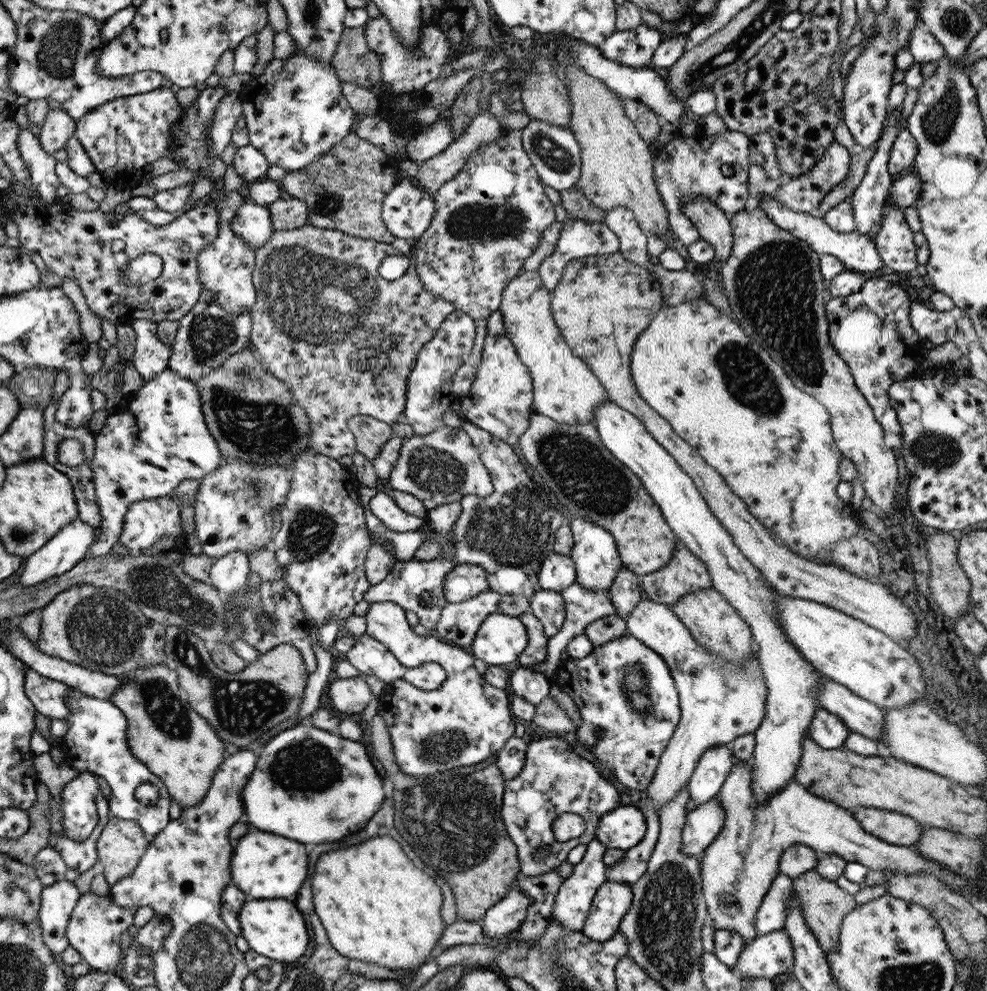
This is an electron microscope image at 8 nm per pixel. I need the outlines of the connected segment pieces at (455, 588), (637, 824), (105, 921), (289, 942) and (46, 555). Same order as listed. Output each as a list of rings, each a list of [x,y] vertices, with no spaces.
[[[459,564],[446,574],[442,590],[448,603],[462,602],[490,589],[486,570],[476,564]]]
[[[621,805],[600,818],[594,838],[607,849],[627,851],[644,838],[646,831],[644,813],[634,805]]]
[[[82,893],[68,925],[69,947],[74,948],[91,970],[112,972],[120,964],[120,934],[124,934],[137,909],[122,909],[96,893]]]
[[[250,900],[244,904],[239,915],[242,937],[248,941],[250,949],[270,958],[280,965],[294,962],[308,948],[308,928],[300,910],[288,900]]]
[[[80,517],[74,518],[74,520],[64,525],[41,549],[38,549],[37,553],[28,557],[26,566],[24,566],[24,572],[22,572],[19,579],[20,585],[28,588],[69,572],[85,559],[87,550],[94,542],[95,537],[96,532],[93,526],[88,525],[86,521],[82,521]]]

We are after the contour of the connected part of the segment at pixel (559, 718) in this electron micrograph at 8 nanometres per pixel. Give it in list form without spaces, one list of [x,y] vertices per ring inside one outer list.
[[[552,695],[544,697],[543,700],[535,706],[534,717],[532,722],[538,726],[545,728],[550,732],[558,732],[560,734],[572,734],[577,732],[576,723],[570,719],[566,711],[560,707],[560,704]]]

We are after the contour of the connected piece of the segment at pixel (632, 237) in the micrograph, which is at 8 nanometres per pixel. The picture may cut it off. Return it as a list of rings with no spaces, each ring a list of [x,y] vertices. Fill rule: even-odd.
[[[616,206],[605,212],[604,223],[620,240],[619,252],[628,262],[638,266],[648,267],[650,262],[647,250],[647,236],[638,227],[634,219],[634,212],[626,206]]]

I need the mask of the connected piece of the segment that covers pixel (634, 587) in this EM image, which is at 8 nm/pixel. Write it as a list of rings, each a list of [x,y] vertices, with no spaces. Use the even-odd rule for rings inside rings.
[[[624,566],[619,569],[612,581],[610,598],[616,607],[616,614],[623,619],[628,617],[630,611],[644,598],[640,583],[641,577]]]

